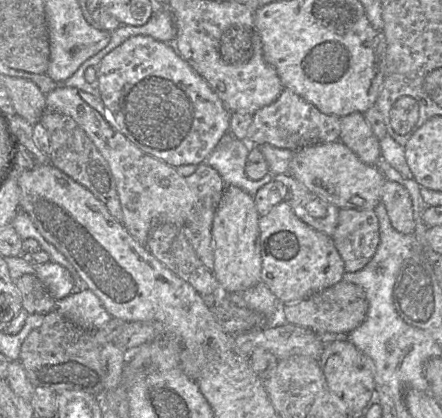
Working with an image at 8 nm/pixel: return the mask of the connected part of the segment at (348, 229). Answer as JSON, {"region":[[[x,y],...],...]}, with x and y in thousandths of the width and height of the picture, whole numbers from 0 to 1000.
{"region":[[[769,500],[751,572],[783,651],[821,644],[860,581],[857,531],[846,502]]]}

